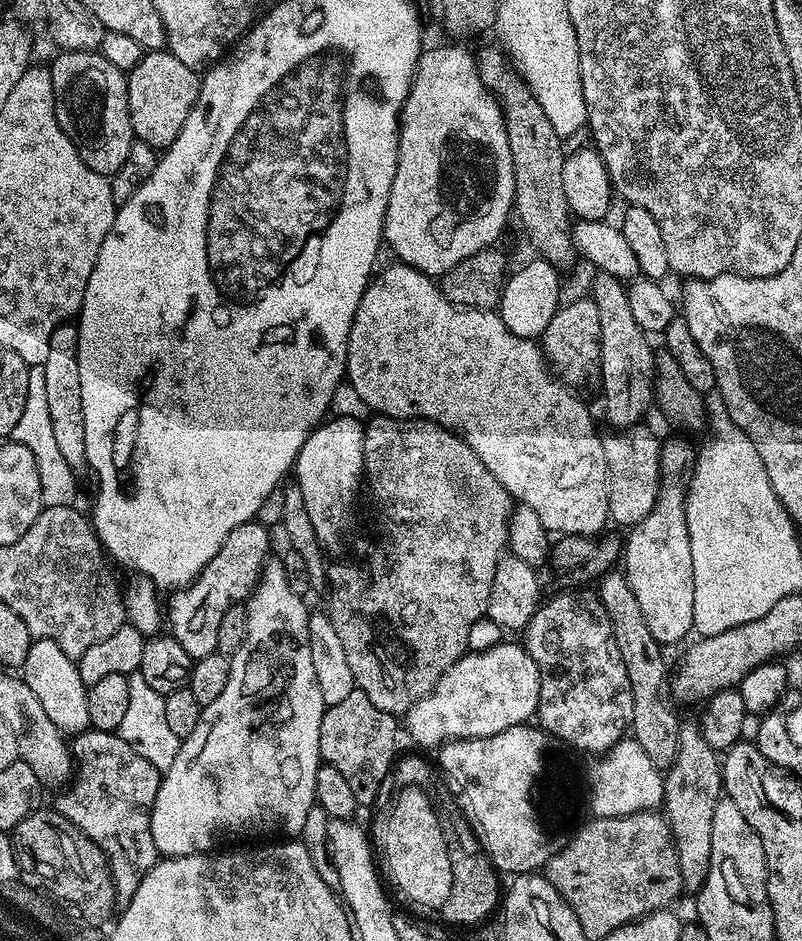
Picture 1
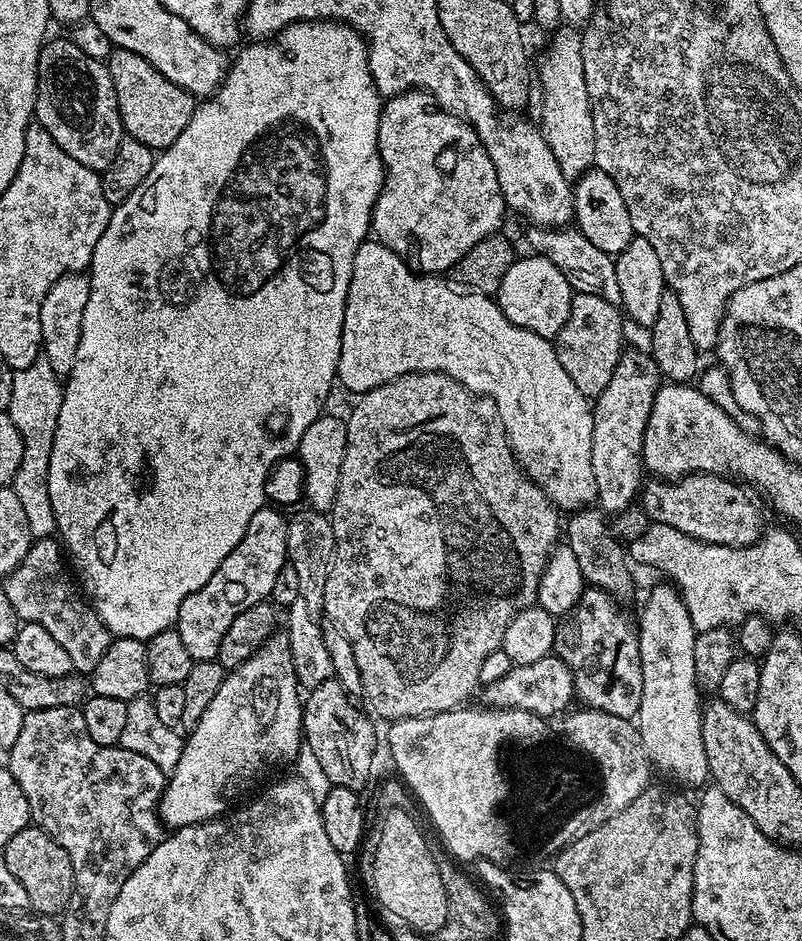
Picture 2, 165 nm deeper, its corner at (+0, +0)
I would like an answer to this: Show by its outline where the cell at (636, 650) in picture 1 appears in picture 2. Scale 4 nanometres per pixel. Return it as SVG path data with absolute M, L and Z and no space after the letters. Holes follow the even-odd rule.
M585 506L573 511L566 520L566 542L578 558L585 581L591 587L601 588L613 601L625 602L632 596L632 568L626 548L613 536L605 513L596 506ZM605 519L605 520L604 520ZM629 564L629 565L628 565ZM632 567L632 568L631 568Z

